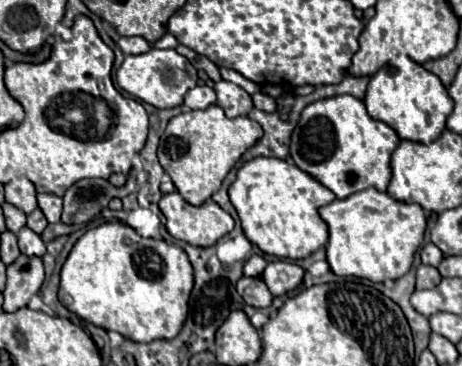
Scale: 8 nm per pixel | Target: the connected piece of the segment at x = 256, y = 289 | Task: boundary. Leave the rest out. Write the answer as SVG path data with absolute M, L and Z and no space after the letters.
M240 277L236 287L238 287L238 293L242 295L242 299L252 307L262 309L272 303L272 293L268 291L268 287L264 285L264 281L260 277Z

